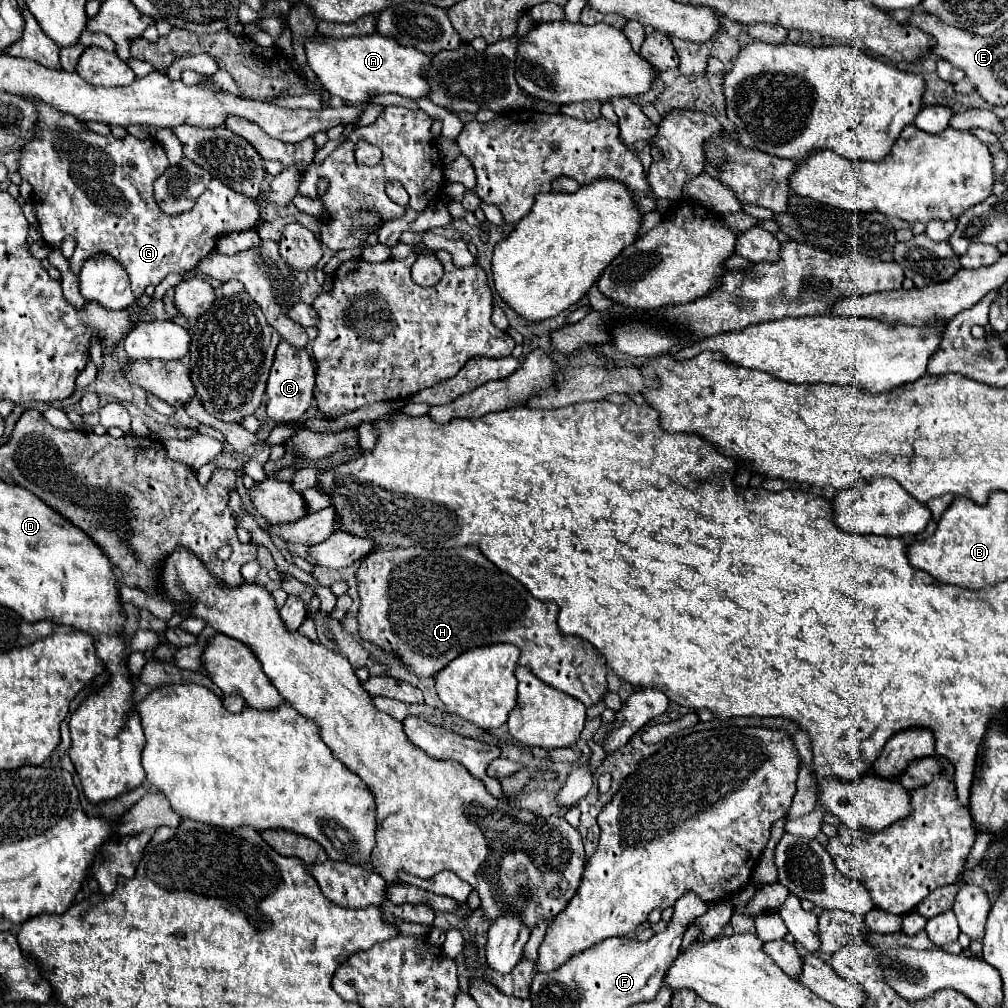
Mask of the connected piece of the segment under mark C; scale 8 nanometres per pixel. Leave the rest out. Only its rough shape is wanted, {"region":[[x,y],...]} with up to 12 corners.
{"region":[[281,341],[267,381],[267,413],[295,423],[313,401],[307,349]]}

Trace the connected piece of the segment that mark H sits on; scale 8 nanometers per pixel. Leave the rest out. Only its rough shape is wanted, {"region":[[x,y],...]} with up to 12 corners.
{"region":[[477,547],[371,551],[361,639],[433,677],[511,643],[587,707],[605,661]]}

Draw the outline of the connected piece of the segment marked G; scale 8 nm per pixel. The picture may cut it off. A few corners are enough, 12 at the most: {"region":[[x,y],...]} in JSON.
{"region":[[49,105],[19,173],[69,269],[109,255],[137,297],[253,229],[219,181],[163,215],[157,139],[101,137]]}

